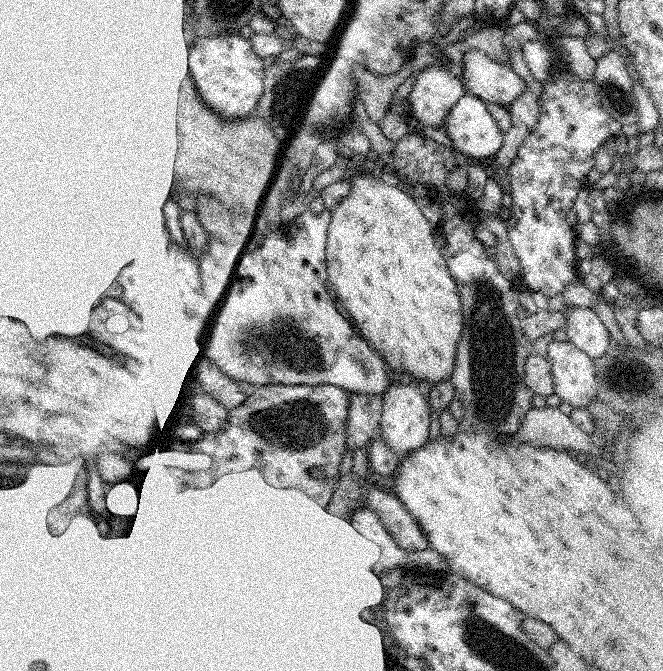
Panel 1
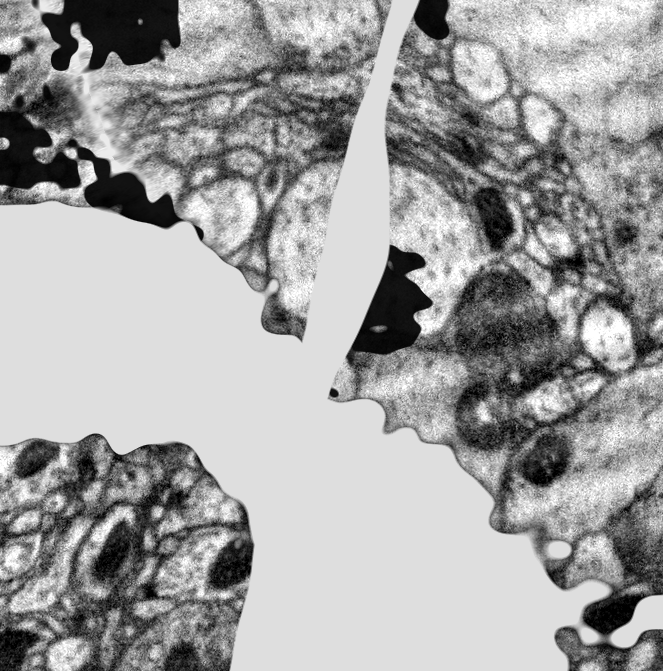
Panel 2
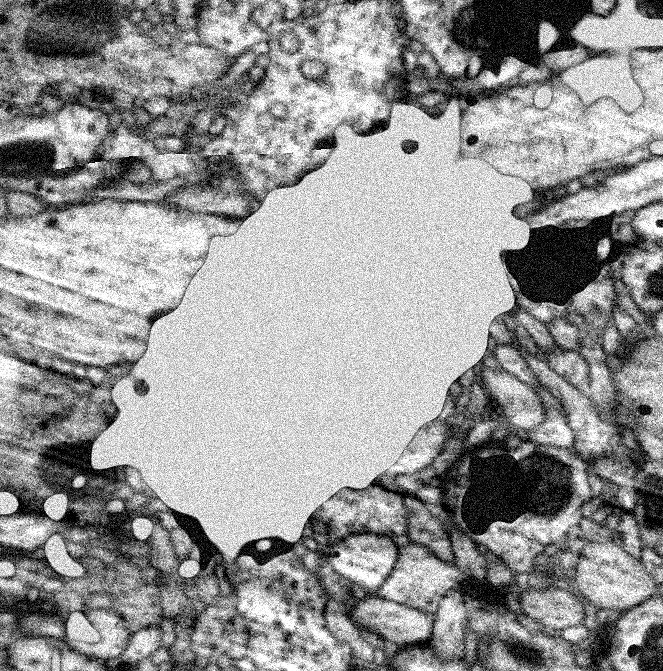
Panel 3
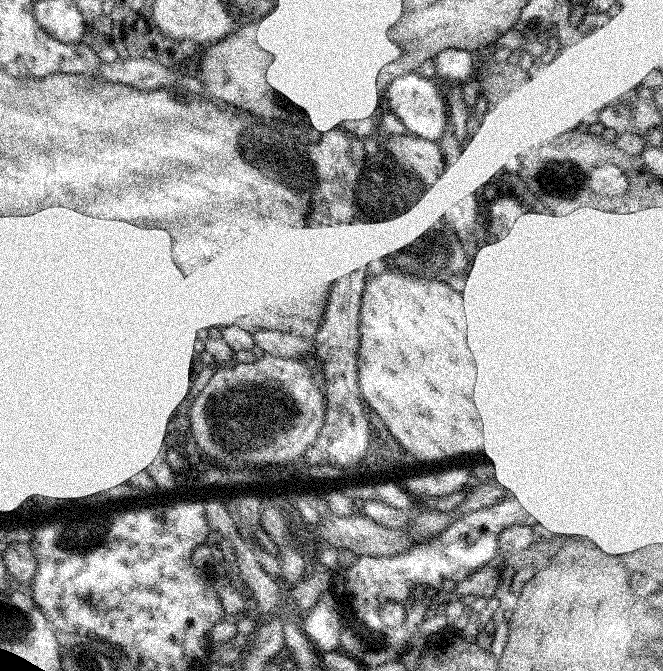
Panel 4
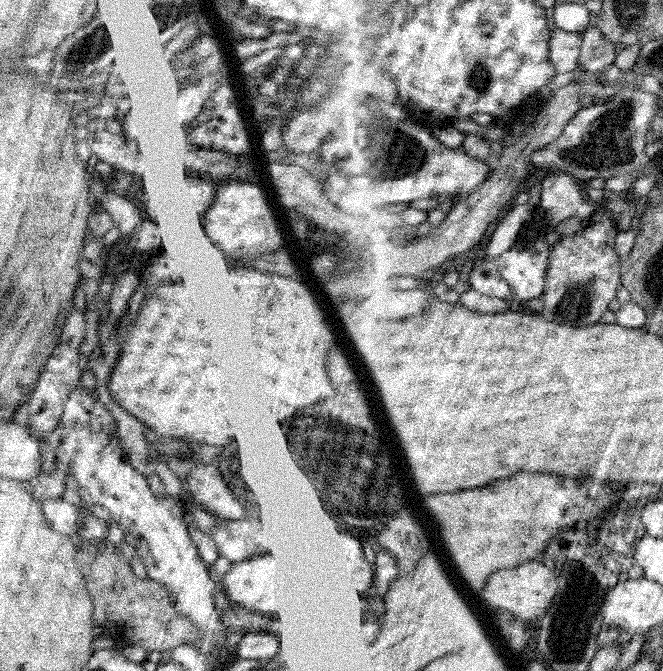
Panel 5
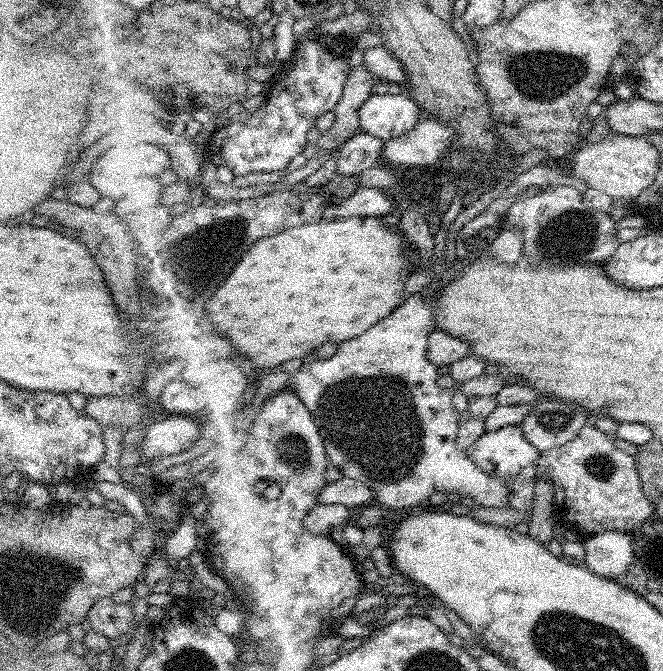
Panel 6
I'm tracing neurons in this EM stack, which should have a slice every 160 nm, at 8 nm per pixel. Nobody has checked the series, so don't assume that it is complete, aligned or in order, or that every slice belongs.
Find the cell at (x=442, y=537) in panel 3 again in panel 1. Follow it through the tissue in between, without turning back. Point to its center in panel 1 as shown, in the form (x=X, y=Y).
(x=398, y=120)

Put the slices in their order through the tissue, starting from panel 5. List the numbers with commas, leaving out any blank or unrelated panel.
5, 2, 4, 6, 1, 3

